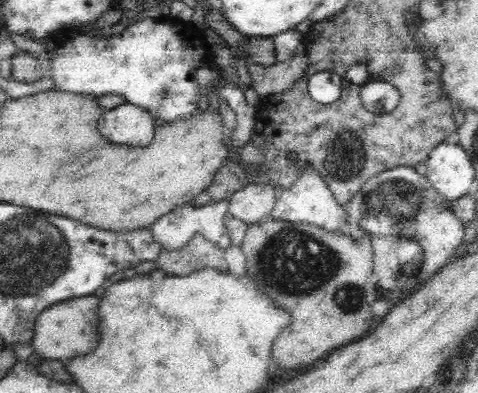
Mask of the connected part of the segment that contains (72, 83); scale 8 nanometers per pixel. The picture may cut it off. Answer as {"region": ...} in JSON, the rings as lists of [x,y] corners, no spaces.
{"region":[[[143,18],[139,22],[126,27],[120,36],[113,35],[112,38],[100,38],[92,40],[88,36],[80,36],[72,42],[66,42],[64,48],[55,50],[52,59],[52,78],[55,87],[62,92],[74,94],[88,93],[95,97],[104,95],[120,95],[124,102],[135,104],[151,113],[153,120],[163,120],[165,123],[188,118],[199,107],[199,102],[207,100],[210,93],[218,95],[232,110],[236,112],[236,130],[232,136],[233,146],[242,147],[251,135],[252,122],[255,119],[256,109],[246,103],[244,93],[238,89],[232,78],[222,78],[218,68],[219,63],[210,60],[210,53],[203,36],[203,29],[196,27],[192,22],[184,22],[170,18],[155,20]]]}

